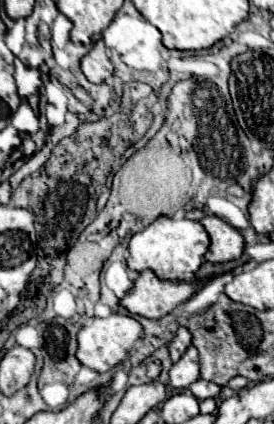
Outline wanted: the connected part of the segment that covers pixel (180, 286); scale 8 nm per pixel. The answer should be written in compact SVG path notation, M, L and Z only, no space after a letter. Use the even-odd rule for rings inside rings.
M142 271L134 287L120 301L132 315L160 319L186 303L204 283L160 279L154 271Z

